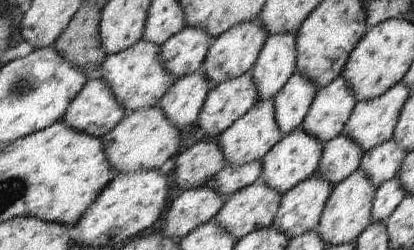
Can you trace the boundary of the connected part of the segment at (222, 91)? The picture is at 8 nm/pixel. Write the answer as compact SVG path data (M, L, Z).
M250 72L221 82L208 91L196 126L205 129L206 136L217 137L241 119L258 101Z

